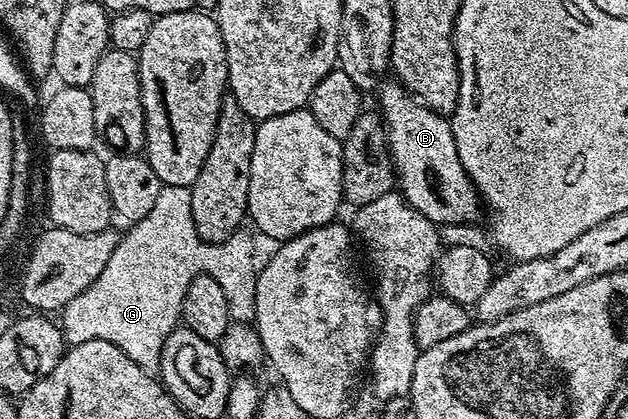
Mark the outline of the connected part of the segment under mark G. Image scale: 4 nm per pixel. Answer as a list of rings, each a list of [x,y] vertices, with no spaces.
[[[163,185],[156,198],[156,207],[152,207],[144,219],[133,222],[127,229],[130,230],[121,234],[116,251],[112,251],[112,259],[108,259],[104,271],[100,271],[97,279],[60,311],[60,328],[67,346],[79,345],[92,339],[104,339],[120,347],[120,351],[124,351],[124,355],[128,355],[128,359],[132,359],[140,368],[157,370],[165,339],[182,321],[184,295],[188,295],[188,287],[201,273],[210,275],[224,285],[225,293],[234,301],[237,320],[248,321],[253,318],[256,281],[280,244],[274,237],[260,231],[254,221],[243,221],[240,228],[222,244],[212,244],[196,231],[189,188]]]

